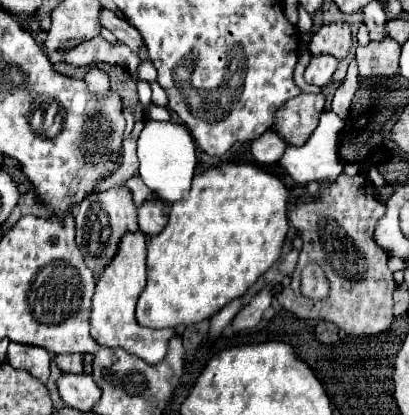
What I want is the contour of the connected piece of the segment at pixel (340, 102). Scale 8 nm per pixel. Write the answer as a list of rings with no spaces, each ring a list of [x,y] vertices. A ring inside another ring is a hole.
[[[353,61],[353,63],[349,65],[349,71],[347,71],[345,81],[343,81],[341,87],[335,91],[333,103],[331,103],[331,109],[333,109],[343,121],[349,121],[349,107],[351,107],[351,99],[353,99],[353,95],[355,95],[357,89],[359,89],[359,75],[357,75],[357,63]]]

